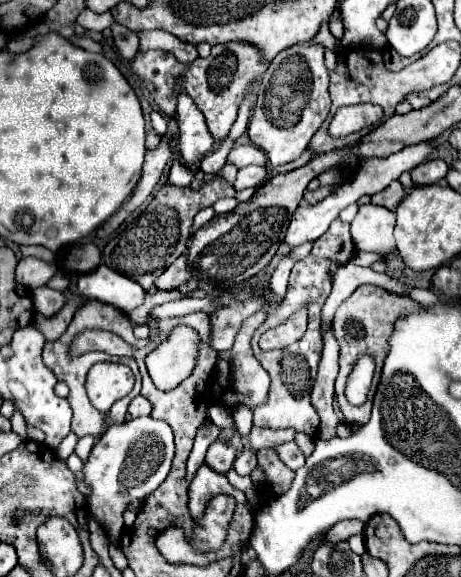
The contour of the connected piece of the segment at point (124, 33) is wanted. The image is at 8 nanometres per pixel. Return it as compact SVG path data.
M113 24L111 34L113 34L113 40L115 40L119 54L127 60L133 60L137 54L137 48L139 48L139 36L121 24Z

